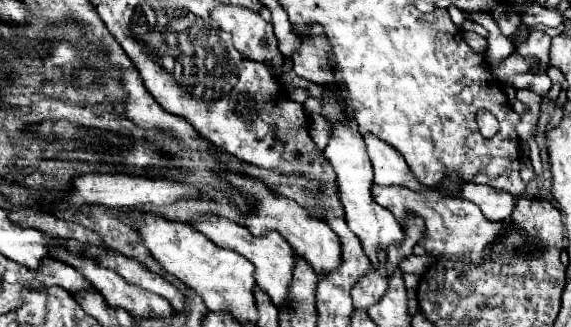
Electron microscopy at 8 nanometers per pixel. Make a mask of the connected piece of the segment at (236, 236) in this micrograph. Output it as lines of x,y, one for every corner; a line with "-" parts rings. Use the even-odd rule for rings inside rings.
213,214
191,218
189,224
195,230
199,230
201,234
205,234
219,248
227,248
227,250
233,250
233,252
245,256
255,266
255,282
271,296
275,306
283,304
283,300
287,296
287,288
291,284
291,274
293,274
293,264
295,264
293,256
295,254
279,232
271,232
271,234
265,234
265,236
253,236
245,226
241,226
233,220
213,216

